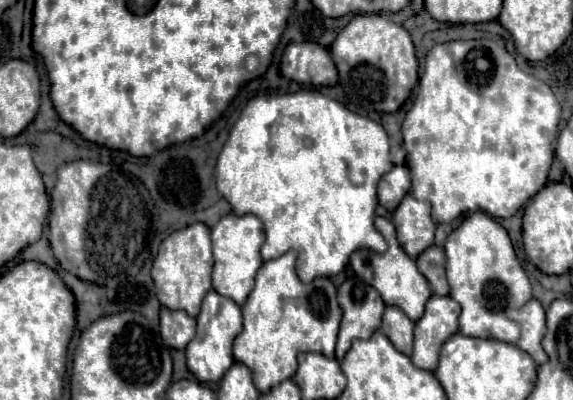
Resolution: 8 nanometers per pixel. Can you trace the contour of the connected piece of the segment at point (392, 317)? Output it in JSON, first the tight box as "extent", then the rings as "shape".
{"extent":[382,305,414,355],"shape":[[[388,305],[382,315],[382,331],[392,341],[392,345],[404,355],[412,353],[412,327],[414,323],[406,317],[400,307]]]}

